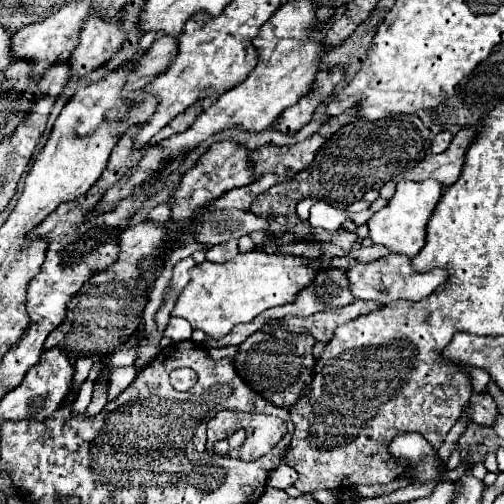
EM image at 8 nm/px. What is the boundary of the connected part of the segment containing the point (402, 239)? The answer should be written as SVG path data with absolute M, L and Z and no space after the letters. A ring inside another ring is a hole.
M401 180L397 184L397 190L395 190L393 198L389 200L389 204L385 208L381 208L379 212L375 212L371 216L371 220L367 222L369 238L375 244L383 244L391 252L403 252L413 258L425 244L425 226L427 226L427 220L435 208L435 204L439 202L441 194L443 194L443 184L439 184L435 180L425 180L425 182Z

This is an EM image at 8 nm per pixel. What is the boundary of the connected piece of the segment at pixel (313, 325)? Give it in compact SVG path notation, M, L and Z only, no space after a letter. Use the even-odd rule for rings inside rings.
M355 300L353 304L343 306L343 308L331 308L307 318L281 318L279 322L289 326L291 332L311 332L319 342L329 342L337 326L347 324L359 318L361 314L369 314L377 310L377 306L381 304L375 304L371 300Z

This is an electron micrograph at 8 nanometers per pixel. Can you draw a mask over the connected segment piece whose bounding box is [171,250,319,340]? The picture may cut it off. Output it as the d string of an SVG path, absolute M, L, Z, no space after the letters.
M261 250L237 254L233 260L223 264L213 264L205 260L191 268L191 280L181 290L171 316L181 316L193 328L203 330L209 338L219 340L227 336L235 324L253 322L253 318L267 308L293 302L297 292L311 284L317 270L317 262L307 264L305 258L281 254L273 256Z

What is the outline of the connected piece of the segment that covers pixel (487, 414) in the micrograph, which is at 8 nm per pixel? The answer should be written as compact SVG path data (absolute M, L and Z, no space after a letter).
M473 392L469 404L465 406L465 414L477 424L491 426L493 418L497 414L495 400L489 396L489 392Z

